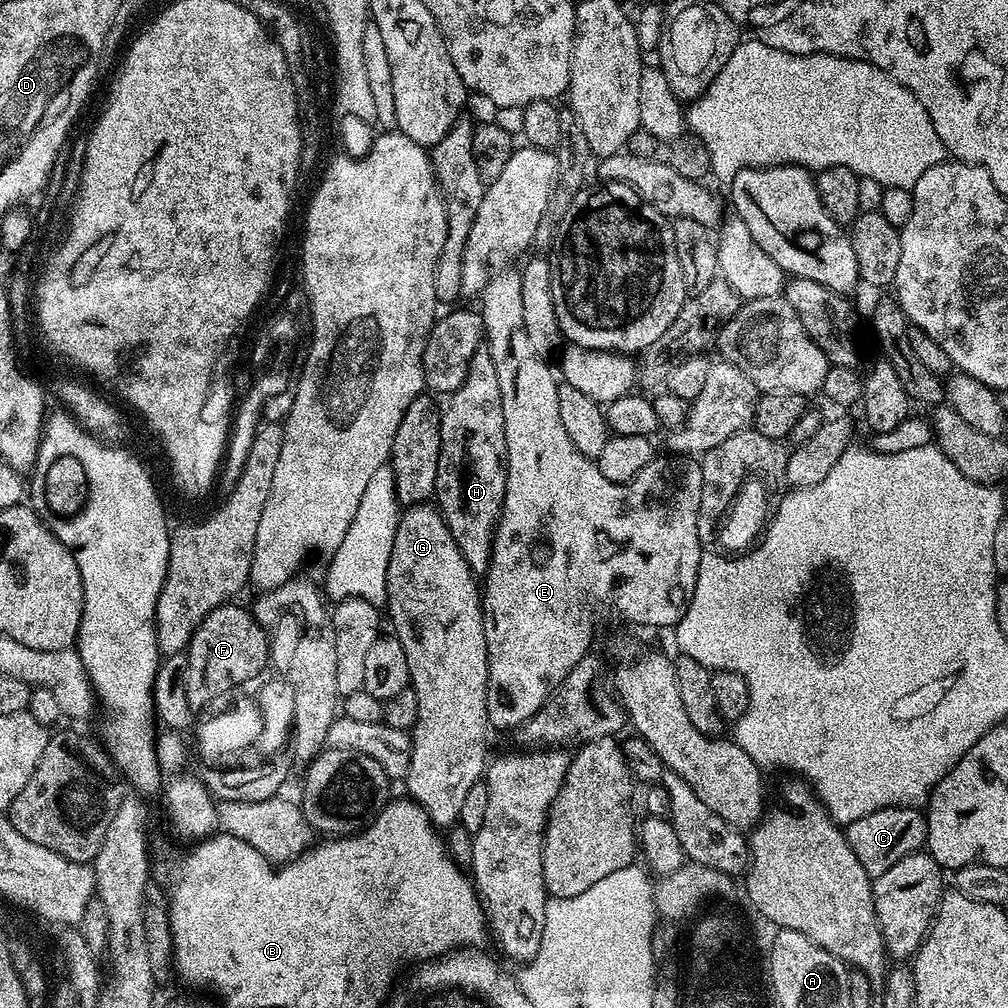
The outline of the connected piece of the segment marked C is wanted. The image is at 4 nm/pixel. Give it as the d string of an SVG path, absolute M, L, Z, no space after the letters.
M916 806L883 808L874 810L874 814L866 814L866 818L858 818L858 822L847 825L846 835L850 842L850 850L854 850L854 858L862 862L862 870L866 870L868 876L875 878L886 874L886 870L902 862L902 858L925 847L928 821L925 813Z

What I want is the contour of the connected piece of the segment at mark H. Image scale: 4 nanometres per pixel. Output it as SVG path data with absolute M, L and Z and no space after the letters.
M481 346L474 358L470 358L470 366L466 370L462 386L458 386L458 390L451 393L447 400L448 409L444 408L440 417L441 453L438 454L434 504L440 509L458 550L462 550L462 558L466 558L473 572L484 574L488 571L488 563L492 557L492 533L500 520L508 473L502 390L498 390L498 370L494 370L494 358L490 358L487 347Z

